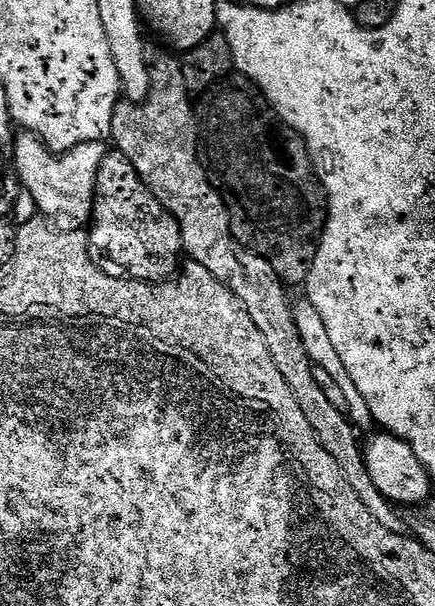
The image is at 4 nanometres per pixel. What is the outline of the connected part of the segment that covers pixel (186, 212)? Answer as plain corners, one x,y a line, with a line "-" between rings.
168,54
151,59
152,83
150,92
142,102
121,100
116,103
111,141
116,141
113,142
115,149
120,150
122,156
130,160
130,164
134,164
134,172
138,172
146,188
150,188
152,195
164,205
165,212
172,214
180,229
183,253
191,261
202,264
210,276
226,284
226,288
230,288
230,292
242,300
246,312
250,312
250,320
254,320
258,332
262,332
262,337
266,339
266,348
270,348
270,360
274,360
274,368
278,368
278,372
282,372
282,380
290,384
290,392
294,392
294,400
298,400
302,416
310,420
310,428
314,428
322,448
334,456
334,464
342,468
346,484
358,492
358,500
366,504
366,512
370,512
370,516
374,516
382,528
397,536
403,535
406,530
405,517
396,514
397,507
388,502
386,496
378,492
378,488
374,488
374,480
370,480
370,472
366,472
361,435
350,423
347,413
334,408
326,400
325,393
314,380
314,367
310,356
306,356
302,336
298,336
298,326
294,324
285,283
280,281
274,268
262,260
262,256
247,250
232,234
226,204
210,184
200,163
200,155
196,152
194,102
182,76
181,59

